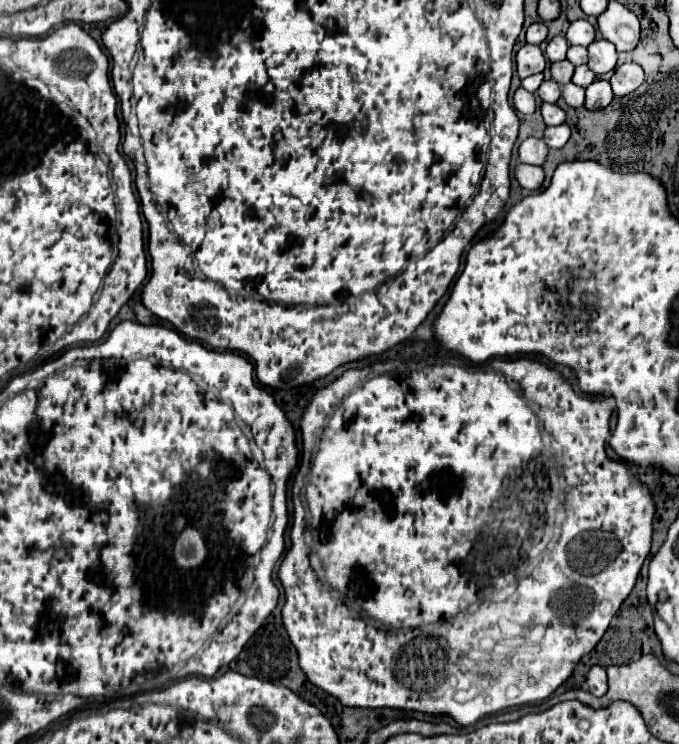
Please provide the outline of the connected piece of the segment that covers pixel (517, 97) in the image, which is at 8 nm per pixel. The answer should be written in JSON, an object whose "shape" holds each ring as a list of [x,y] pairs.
{"shape":[[[518,88],[516,92],[514,92],[514,108],[518,110],[518,112],[522,112],[522,114],[532,114],[534,110],[536,110],[536,100],[534,100],[534,94],[530,94],[530,92],[526,92],[524,88]]]}

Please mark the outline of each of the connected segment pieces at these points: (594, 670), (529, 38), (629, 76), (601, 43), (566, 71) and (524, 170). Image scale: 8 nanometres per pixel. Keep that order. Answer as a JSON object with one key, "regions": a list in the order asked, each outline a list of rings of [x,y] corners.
{"regions":[[[[592,666],[588,676],[586,676],[586,684],[588,684],[588,690],[590,694],[594,696],[604,696],[604,692],[608,690],[608,684],[606,684],[606,670],[602,666]]],[[[534,22],[528,32],[526,32],[526,42],[528,44],[542,44],[548,36],[548,28],[544,22]]],[[[626,62],[622,66],[618,66],[610,78],[614,96],[628,96],[630,92],[634,92],[640,84],[644,82],[644,70],[634,64],[634,62]]],[[[594,40],[594,44],[588,46],[588,54],[590,54],[588,68],[594,74],[606,74],[616,68],[618,52],[608,40]]],[[[568,60],[554,62],[550,70],[552,70],[552,80],[556,80],[560,86],[568,84],[572,80],[572,74],[574,74],[574,66]]],[[[518,164],[516,178],[518,178],[518,182],[520,182],[522,188],[526,188],[526,190],[538,190],[544,184],[544,170],[540,166]]]]}

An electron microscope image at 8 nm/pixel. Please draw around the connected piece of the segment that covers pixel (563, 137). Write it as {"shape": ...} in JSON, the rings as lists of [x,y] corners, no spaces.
{"shape":[[[560,124],[560,126],[550,126],[544,132],[544,142],[550,148],[562,148],[570,138],[570,128],[568,124]]]}

